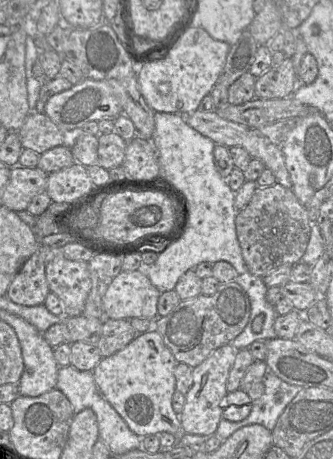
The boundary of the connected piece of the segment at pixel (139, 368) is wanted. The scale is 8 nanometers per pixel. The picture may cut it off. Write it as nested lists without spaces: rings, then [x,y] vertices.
[[[152,327],[144,333],[137,334],[134,339],[120,351],[109,357],[102,358],[92,373],[102,396],[122,417],[134,434],[143,438],[148,435],[168,432],[179,437],[183,433],[179,415],[177,415],[172,408],[172,396],[176,390],[174,376],[176,364],[175,358],[164,344],[161,335]]]

